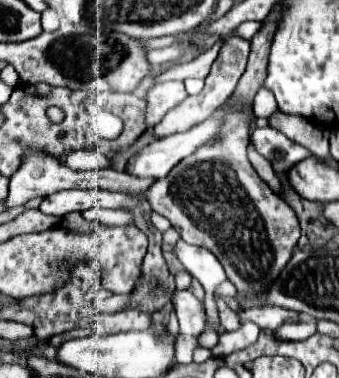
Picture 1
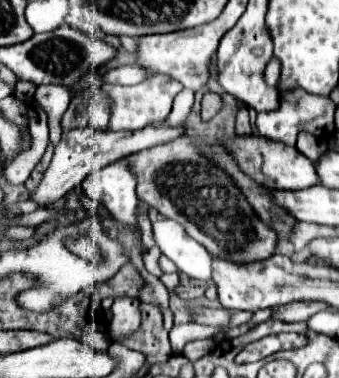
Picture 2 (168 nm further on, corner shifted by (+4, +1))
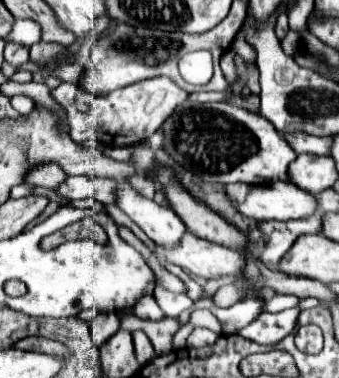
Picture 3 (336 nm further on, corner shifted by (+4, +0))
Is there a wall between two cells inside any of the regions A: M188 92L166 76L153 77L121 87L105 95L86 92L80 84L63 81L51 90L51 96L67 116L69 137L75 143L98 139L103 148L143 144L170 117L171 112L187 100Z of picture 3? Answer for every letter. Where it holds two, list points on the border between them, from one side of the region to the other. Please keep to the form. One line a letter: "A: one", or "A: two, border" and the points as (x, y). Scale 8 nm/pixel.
A: one

